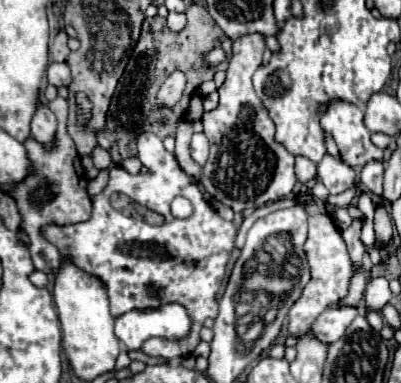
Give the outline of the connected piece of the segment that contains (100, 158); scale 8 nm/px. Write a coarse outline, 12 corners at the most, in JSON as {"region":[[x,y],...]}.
{"region":[[101,146],[95,148],[93,162],[97,170],[109,168],[111,156]]}

